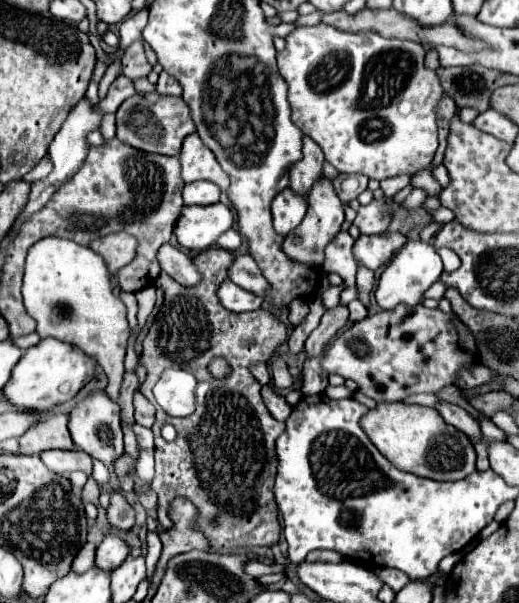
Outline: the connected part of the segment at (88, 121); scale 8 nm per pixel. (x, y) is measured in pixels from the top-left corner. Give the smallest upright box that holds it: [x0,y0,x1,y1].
[20,101,102,217]

